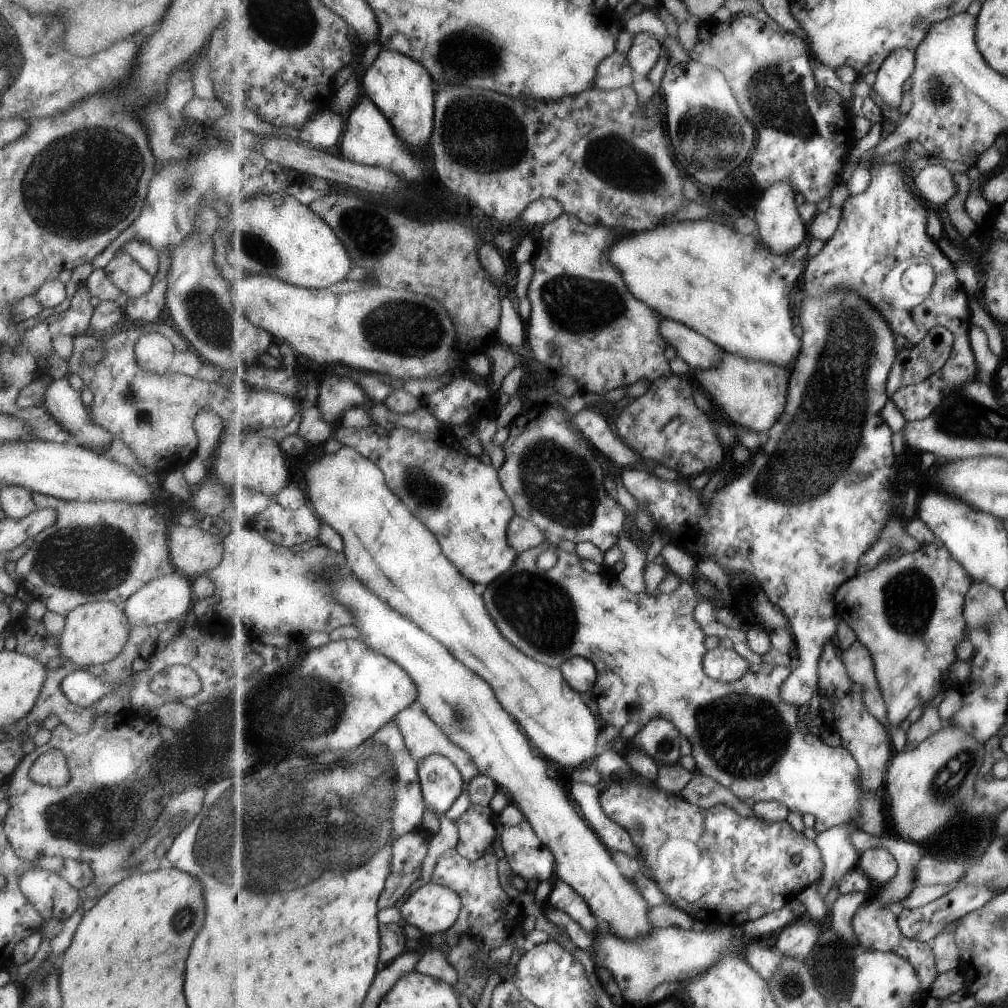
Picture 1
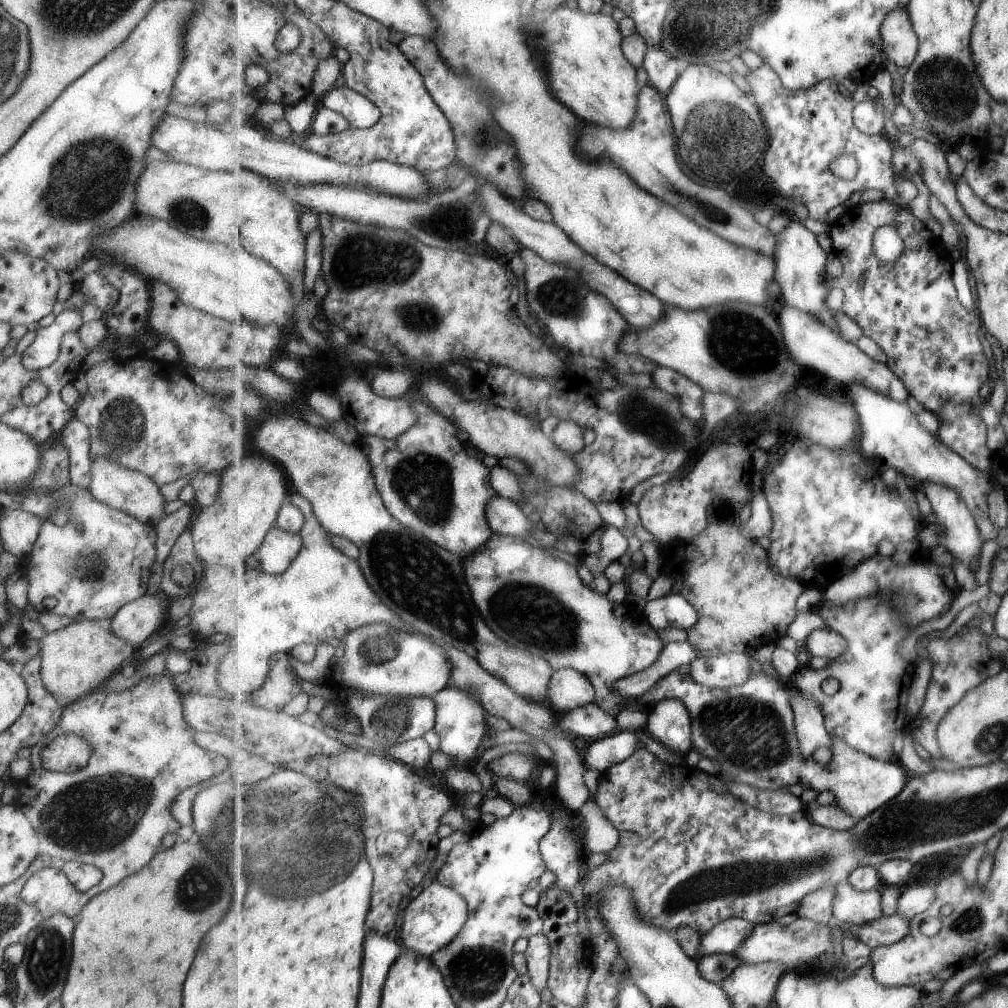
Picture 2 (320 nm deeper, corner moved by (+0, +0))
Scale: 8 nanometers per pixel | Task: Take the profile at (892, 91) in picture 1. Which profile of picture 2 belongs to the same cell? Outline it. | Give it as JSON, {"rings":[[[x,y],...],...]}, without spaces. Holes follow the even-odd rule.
{"rings":[[[908,8],[892,10],[882,26],[882,50],[898,70],[908,69],[916,61],[920,38],[914,29]]]}

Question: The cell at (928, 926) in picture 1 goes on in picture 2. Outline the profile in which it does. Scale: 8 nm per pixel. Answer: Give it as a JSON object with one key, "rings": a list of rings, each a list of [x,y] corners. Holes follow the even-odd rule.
{"rings":[[[899,913],[887,916],[865,924],[855,924],[841,922],[837,917],[830,920],[830,926],[838,926],[843,932],[843,937],[847,932],[859,937],[872,949],[883,945],[892,945],[902,939],[910,929],[912,919],[901,916]]]}

